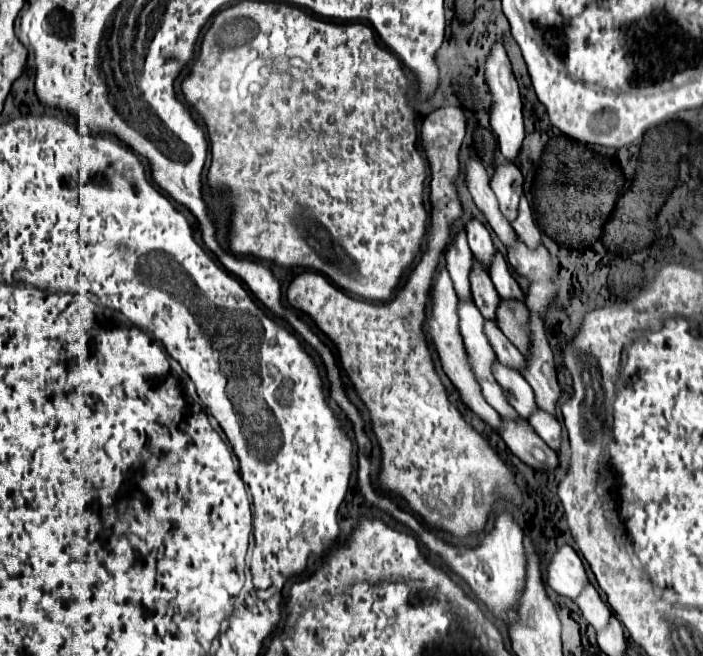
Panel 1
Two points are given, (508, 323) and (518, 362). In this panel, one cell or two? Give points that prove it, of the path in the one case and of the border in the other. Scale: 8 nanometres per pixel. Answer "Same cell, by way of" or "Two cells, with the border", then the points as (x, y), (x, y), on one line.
Two cells, with the border (495, 320), (503, 335), (506, 335), (507, 339), (510, 339), (511, 343), (514, 343), (515, 347), (524, 354)

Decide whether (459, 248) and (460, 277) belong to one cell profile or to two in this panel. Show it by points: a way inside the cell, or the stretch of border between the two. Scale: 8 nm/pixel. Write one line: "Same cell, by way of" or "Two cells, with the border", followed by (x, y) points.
Same cell, by way of (463, 261)

